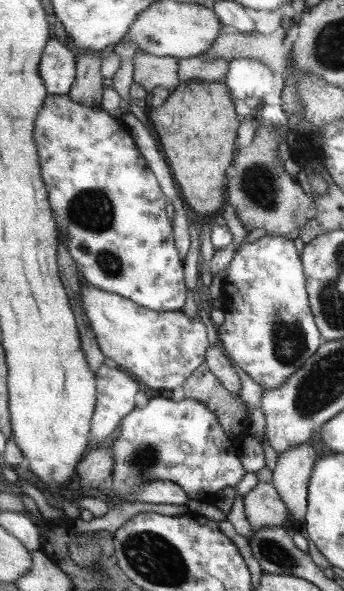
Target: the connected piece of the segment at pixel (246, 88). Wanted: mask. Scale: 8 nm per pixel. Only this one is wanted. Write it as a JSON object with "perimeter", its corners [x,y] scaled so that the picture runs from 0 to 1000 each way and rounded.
{"perimeter":[[[724,91],[683,93],[663,102],[651,144],[674,152],[677,166],[753,168],[782,156],[811,161],[811,149],[791,140],[791,118],[762,105],[724,98]]]}

